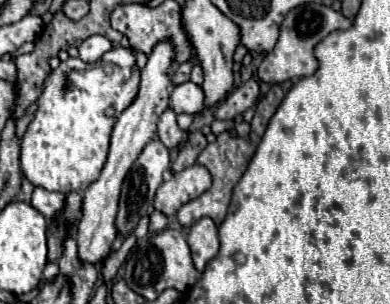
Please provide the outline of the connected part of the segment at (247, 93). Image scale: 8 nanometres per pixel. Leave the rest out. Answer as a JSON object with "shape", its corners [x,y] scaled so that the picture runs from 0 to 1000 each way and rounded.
{"shape":[[[651,260],[631,266],[621,286],[590,299],[579,313],[574,332],[564,332],[549,359],[549,391],[564,391],[564,398],[595,398],[605,378],[626,372],[631,359],[641,359],[656,326],[662,326],[662,273]]]}

